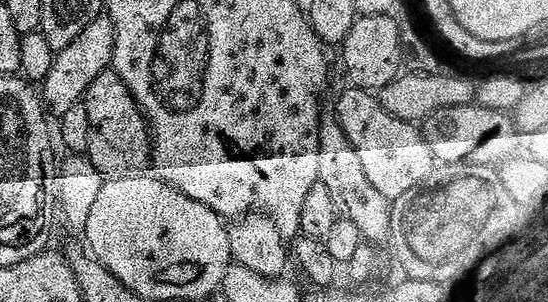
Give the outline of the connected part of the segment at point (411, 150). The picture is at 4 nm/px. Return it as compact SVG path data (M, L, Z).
M346 88L338 102L336 117L364 164L368 184L373 184L384 197L393 200L404 196L404 192L412 192L412 188L434 173L436 159L425 133L413 122L396 120L371 91Z

